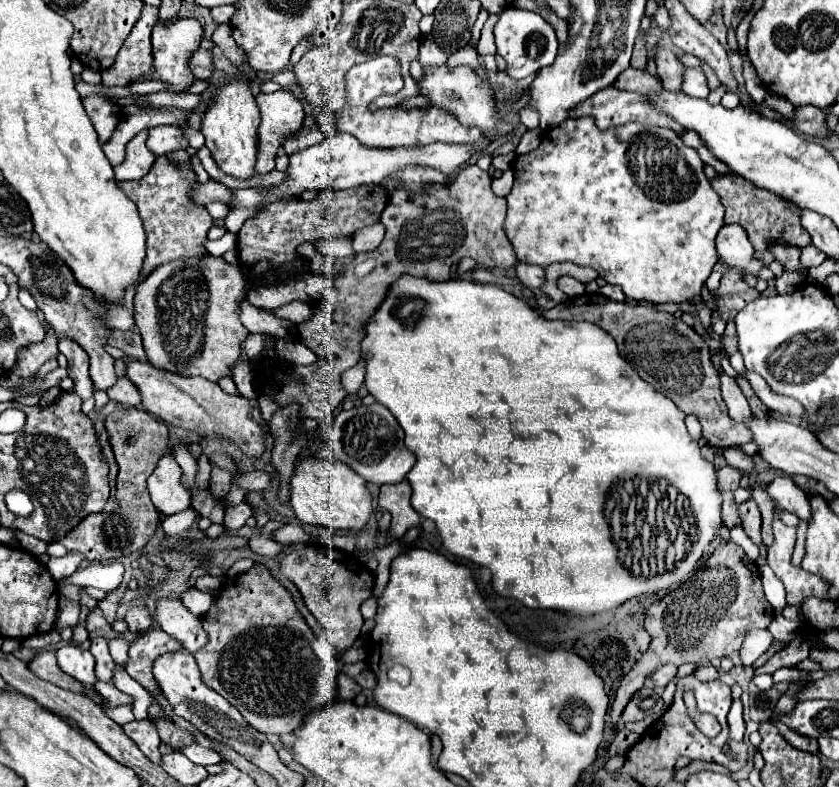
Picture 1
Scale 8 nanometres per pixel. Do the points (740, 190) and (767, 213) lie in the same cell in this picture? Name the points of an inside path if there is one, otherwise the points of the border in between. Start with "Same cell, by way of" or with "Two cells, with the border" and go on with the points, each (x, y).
Same cell, by way of (753, 202)

